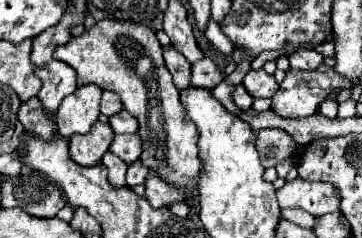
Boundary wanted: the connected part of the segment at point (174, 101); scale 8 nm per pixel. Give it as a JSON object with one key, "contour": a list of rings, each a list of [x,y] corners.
{"contour":[[[102,19],[96,21],[94,27],[86,29],[80,37],[72,37],[66,45],[58,45],[54,51],[54,59],[68,63],[78,73],[78,85],[94,83],[102,89],[114,91],[120,95],[124,109],[132,113],[140,123],[140,139],[142,139],[142,161],[148,165],[148,169],[156,171],[158,177],[168,181],[176,187],[188,187],[194,189],[198,185],[202,161],[198,157],[198,131],[192,121],[186,121],[184,105],[180,103],[180,91],[172,83],[172,75],[164,65],[162,59],[162,45],[154,33],[154,29],[132,23],[132,21],[116,21],[116,19]]]}

